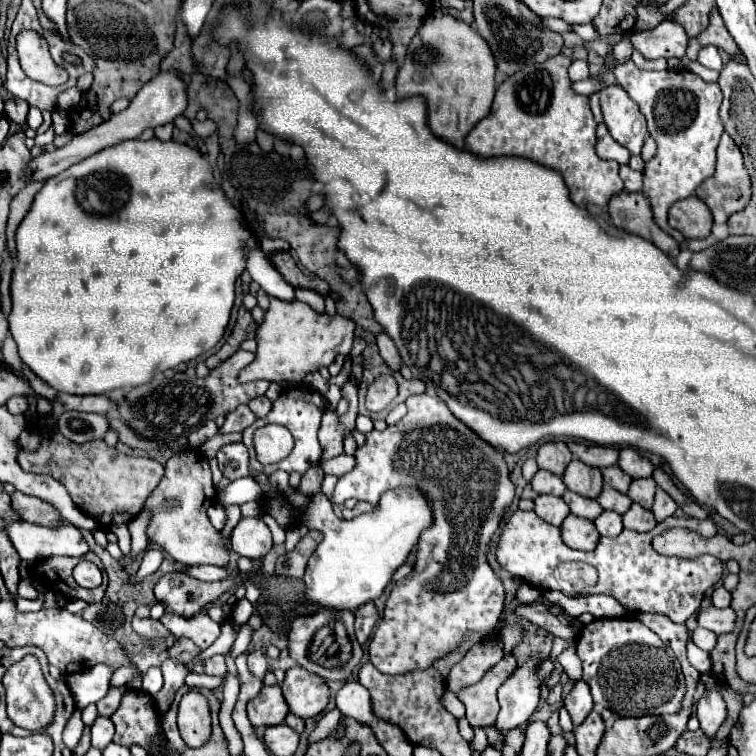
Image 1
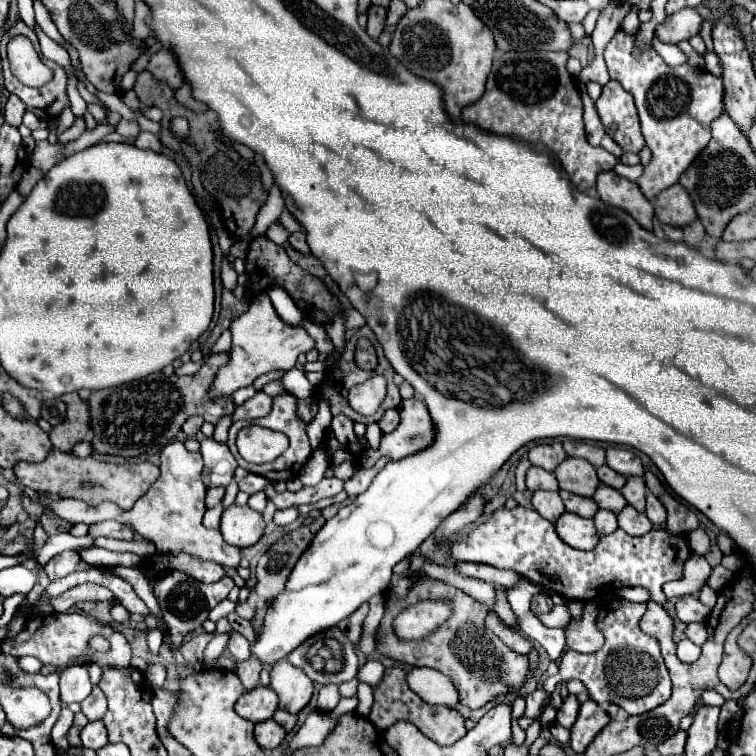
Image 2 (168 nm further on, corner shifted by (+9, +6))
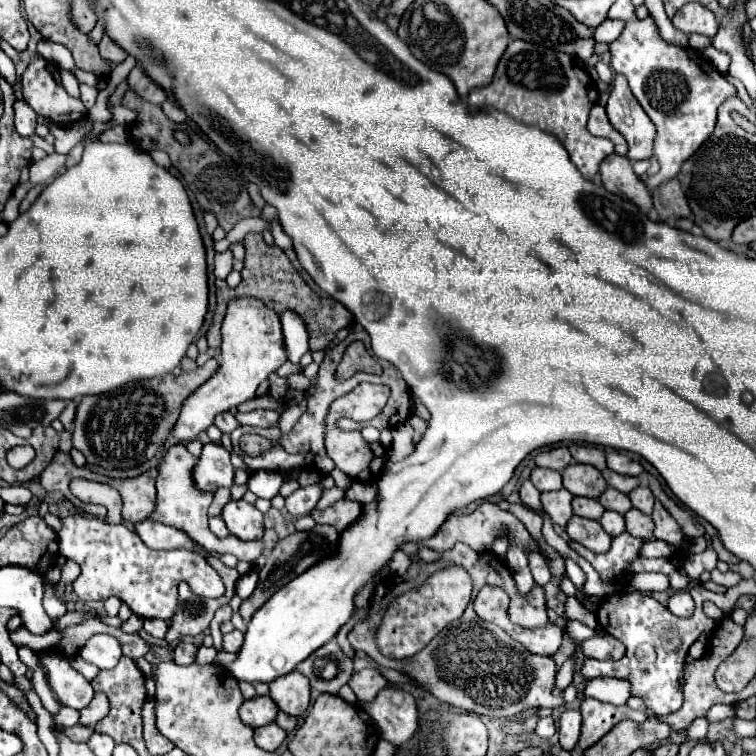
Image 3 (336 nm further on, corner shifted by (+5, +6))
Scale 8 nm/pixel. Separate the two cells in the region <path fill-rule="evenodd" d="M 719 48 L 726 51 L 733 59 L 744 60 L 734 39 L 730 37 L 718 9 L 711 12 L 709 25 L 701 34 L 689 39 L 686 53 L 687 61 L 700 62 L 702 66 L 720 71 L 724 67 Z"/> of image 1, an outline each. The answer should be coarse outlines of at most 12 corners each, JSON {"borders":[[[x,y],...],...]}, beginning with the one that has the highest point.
{"borders":[[[718,9],[711,12],[708,27],[689,39],[686,60],[697,61],[706,45],[744,60],[730,37]],[[706,45],[699,50],[697,62],[720,71],[724,67],[719,48]]]}

